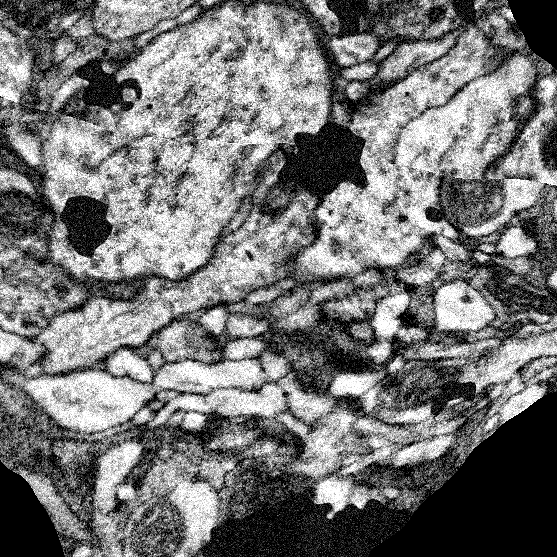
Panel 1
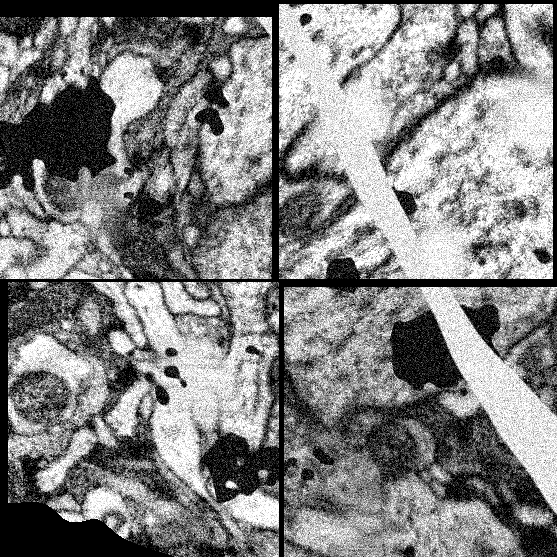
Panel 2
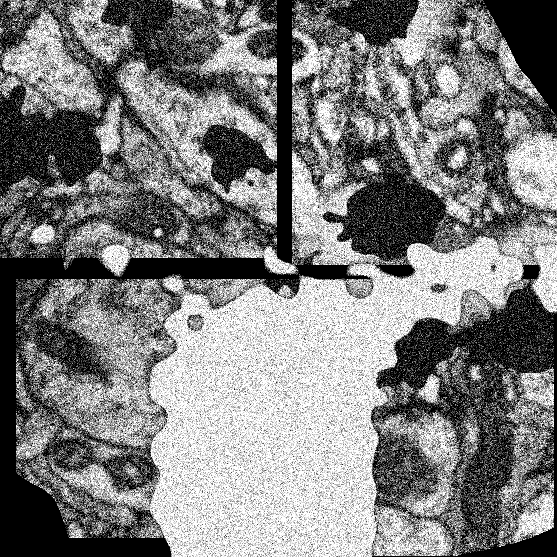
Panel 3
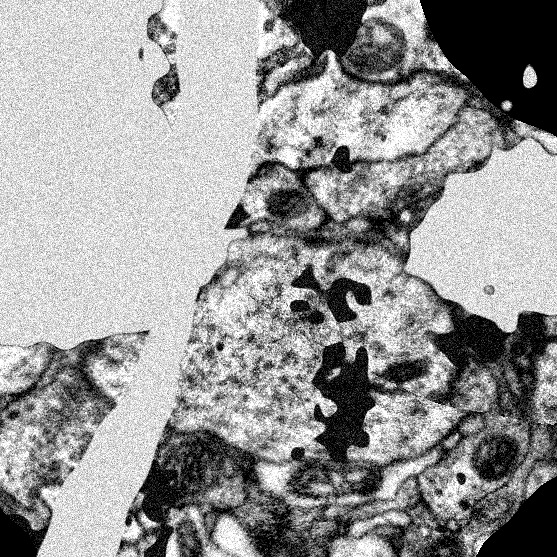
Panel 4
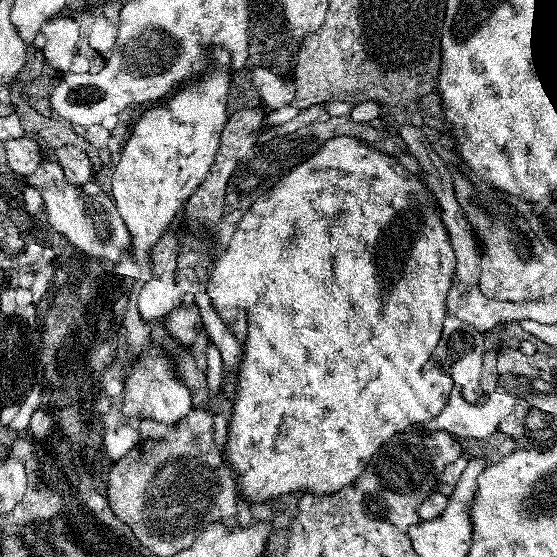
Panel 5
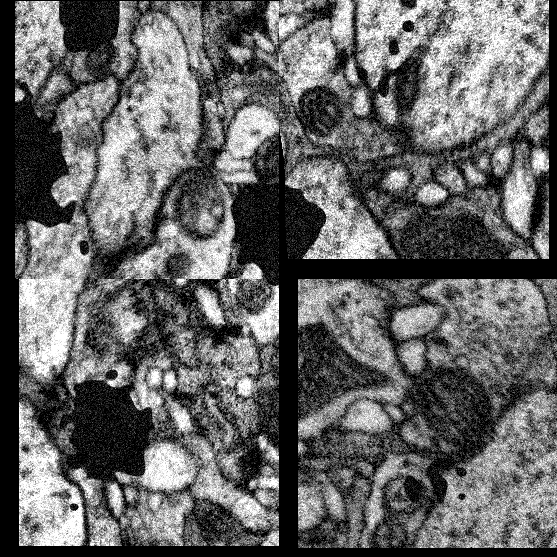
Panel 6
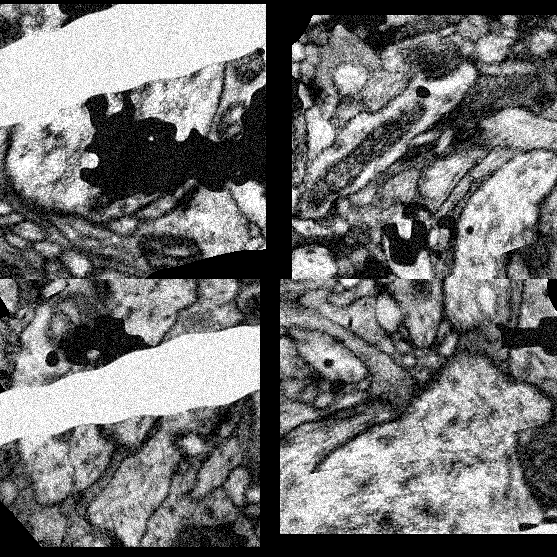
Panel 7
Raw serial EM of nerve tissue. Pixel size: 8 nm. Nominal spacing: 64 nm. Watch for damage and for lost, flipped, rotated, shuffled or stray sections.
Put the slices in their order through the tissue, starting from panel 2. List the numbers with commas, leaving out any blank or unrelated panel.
2, 1, 4, 6, 7, 3, 5

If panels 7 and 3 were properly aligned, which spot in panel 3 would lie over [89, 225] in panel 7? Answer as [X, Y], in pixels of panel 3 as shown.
[21, 298]

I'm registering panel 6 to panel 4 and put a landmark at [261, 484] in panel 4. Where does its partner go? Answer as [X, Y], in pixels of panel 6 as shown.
[416, 462]

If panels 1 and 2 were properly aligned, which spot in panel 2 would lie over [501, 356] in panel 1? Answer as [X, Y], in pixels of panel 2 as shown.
[68, 66]

